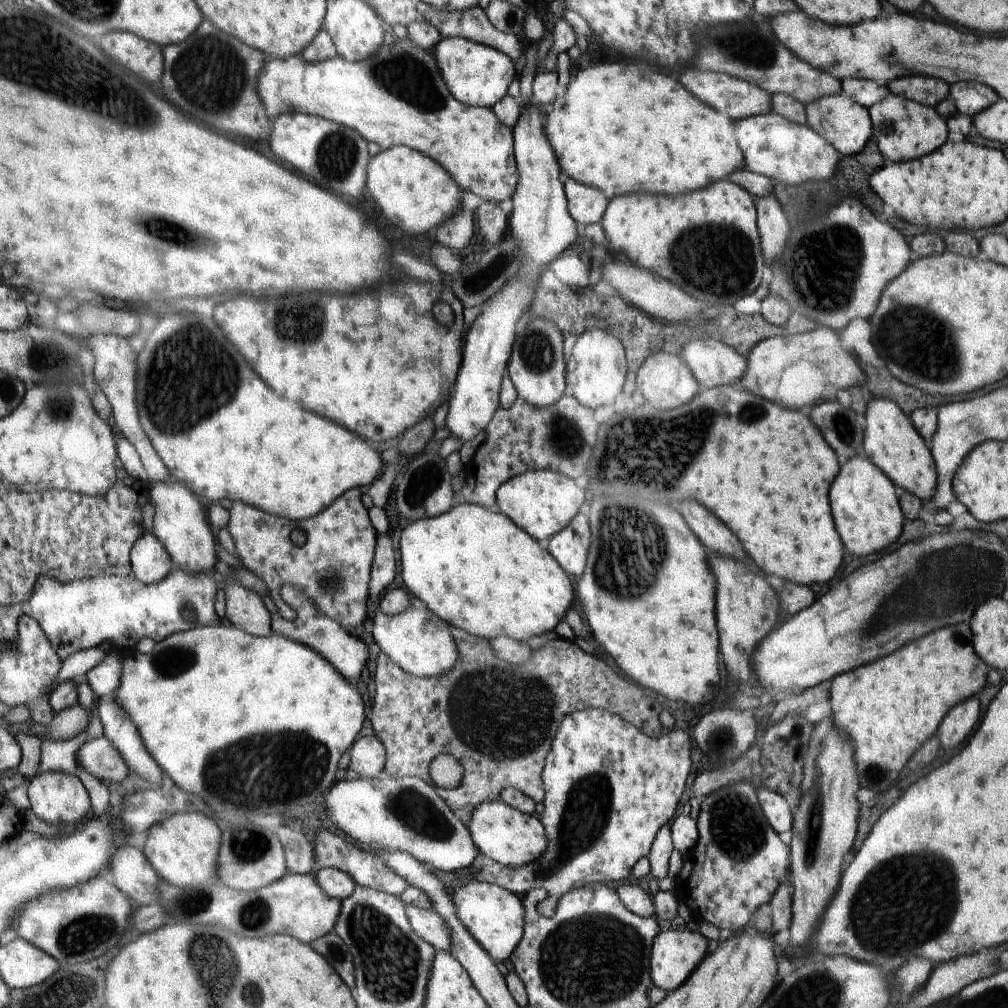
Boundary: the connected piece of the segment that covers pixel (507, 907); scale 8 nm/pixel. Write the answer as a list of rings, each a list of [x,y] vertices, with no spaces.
[[[470,879],[467,884],[456,889],[452,901],[456,906],[458,918],[464,922],[468,932],[478,940],[480,946],[491,955],[495,963],[509,960],[524,934],[522,899],[518,900],[510,890],[496,884]]]

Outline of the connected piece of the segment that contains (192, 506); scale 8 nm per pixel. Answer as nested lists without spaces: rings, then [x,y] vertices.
[[[172,478],[167,484],[150,484],[150,500],[154,503],[154,535],[168,550],[173,566],[178,566],[190,575],[196,572],[210,572],[216,564],[216,540],[210,530],[210,522],[206,522],[206,514],[194,498],[194,492],[186,484]]]

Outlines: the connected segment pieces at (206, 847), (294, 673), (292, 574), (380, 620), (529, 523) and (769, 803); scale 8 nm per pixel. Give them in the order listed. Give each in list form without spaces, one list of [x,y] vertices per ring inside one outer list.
[[[178,812],[152,826],[144,842],[143,854],[158,872],[159,878],[178,888],[195,889],[218,880],[220,830],[214,820],[200,812]]]
[[[198,626],[186,630],[156,643],[151,654],[136,653],[122,661],[122,682],[116,688],[116,696],[122,710],[128,712],[132,724],[138,726],[138,732],[144,740],[144,746],[150,750],[152,758],[166,772],[170,779],[182,790],[196,794],[204,800],[212,812],[258,812],[260,814],[290,814],[294,810],[302,810],[310,806],[316,798],[322,798],[328,788],[336,780],[338,760],[352,746],[362,730],[364,722],[364,706],[360,696],[348,686],[348,680],[310,646],[296,642],[292,638],[273,633],[271,636],[260,637],[248,634],[247,631],[232,626]]]
[[[364,488],[348,490],[343,496],[336,498],[336,506],[328,506],[324,514],[301,520],[289,520],[232,501],[226,529],[232,536],[240,564],[264,582],[267,594],[284,619],[292,618],[292,610],[280,598],[284,584],[300,588],[316,604],[320,614],[336,620],[343,628],[358,628],[366,618],[370,564],[381,535],[376,522],[372,522],[372,510],[364,506]]]
[[[378,605],[372,622],[372,636],[380,647],[398,667],[409,674],[423,678],[438,678],[452,670],[456,658],[459,658],[455,641],[452,638],[448,624],[427,609],[416,610],[408,608],[397,616],[387,616]]]
[[[530,470],[513,477],[511,481],[504,482],[497,497],[499,512],[507,515],[516,526],[543,544],[572,522],[585,501],[588,501],[586,489],[580,488],[572,478],[550,470]]]
[[[760,788],[757,791],[757,798],[772,829],[779,836],[789,835],[792,830],[793,815],[788,802],[778,792],[772,792],[768,788]]]

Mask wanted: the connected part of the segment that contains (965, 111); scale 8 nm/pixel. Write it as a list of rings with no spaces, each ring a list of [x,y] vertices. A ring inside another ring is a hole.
[[[958,82],[949,86],[949,96],[961,115],[973,118],[998,102],[994,89],[978,82]]]

